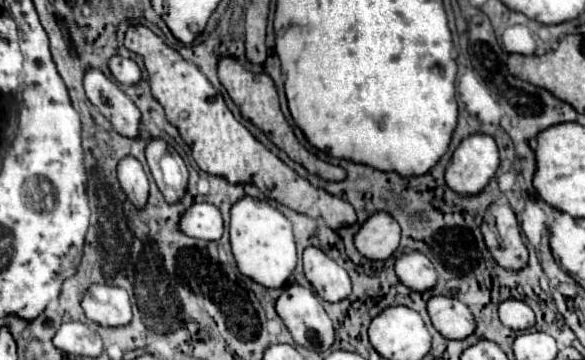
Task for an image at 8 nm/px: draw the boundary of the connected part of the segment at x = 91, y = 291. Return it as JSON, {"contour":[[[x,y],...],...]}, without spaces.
{"contour":[[[90,285],[82,299],[86,317],[102,327],[122,327],[132,321],[128,293],[120,287]]]}

